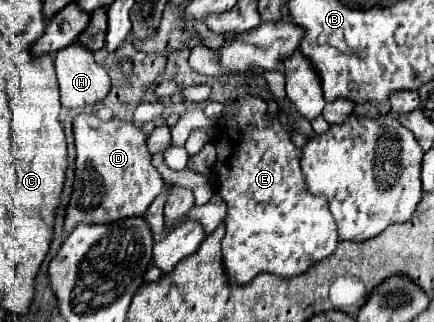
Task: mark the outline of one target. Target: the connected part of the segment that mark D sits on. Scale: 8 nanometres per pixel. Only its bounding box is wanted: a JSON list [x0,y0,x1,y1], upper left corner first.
[64,115,164,237]

